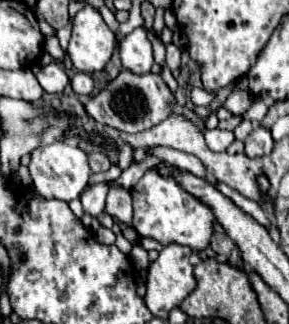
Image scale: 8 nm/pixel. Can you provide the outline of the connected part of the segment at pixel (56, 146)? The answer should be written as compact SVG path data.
M57 140L49 146L39 146L37 150L31 152L31 162L29 162L29 172L33 178L33 188L39 196L51 200L63 200L63 202L71 202L75 198L79 198L79 194L85 190L87 180L91 176L89 164L87 164L87 154L79 148L73 146L69 142Z

